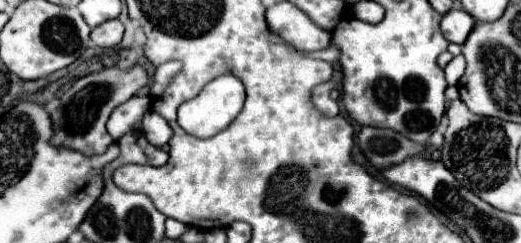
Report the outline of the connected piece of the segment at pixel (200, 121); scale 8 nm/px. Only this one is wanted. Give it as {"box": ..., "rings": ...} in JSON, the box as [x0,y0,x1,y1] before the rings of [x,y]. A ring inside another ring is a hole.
{"box":[179,75,245,137],"rings":[[[221,75],[215,81],[207,83],[203,87],[203,91],[195,99],[185,101],[179,107],[179,125],[187,133],[191,133],[191,135],[213,137],[215,133],[219,133],[221,129],[225,129],[239,115],[245,98],[245,89],[243,89],[243,85],[241,85],[241,81],[237,77],[233,77],[233,75]]]}

